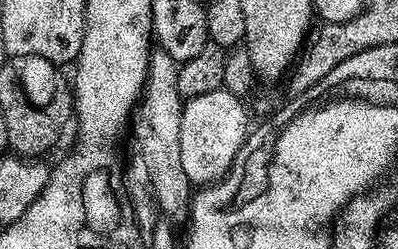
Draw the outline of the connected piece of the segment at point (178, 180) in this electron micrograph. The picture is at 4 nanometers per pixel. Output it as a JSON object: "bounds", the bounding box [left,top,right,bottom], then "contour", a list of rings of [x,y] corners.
{"bounds":[131,51,191,217],"contour":[[[154,51],[149,58],[149,69],[145,79],[145,89],[133,109],[131,129],[137,139],[136,155],[147,166],[151,178],[153,197],[157,199],[158,209],[169,216],[184,217],[189,211],[191,185],[187,173],[183,170],[183,161],[179,151],[179,126],[181,125],[181,105],[183,97],[179,94],[178,64],[171,54]]]}

